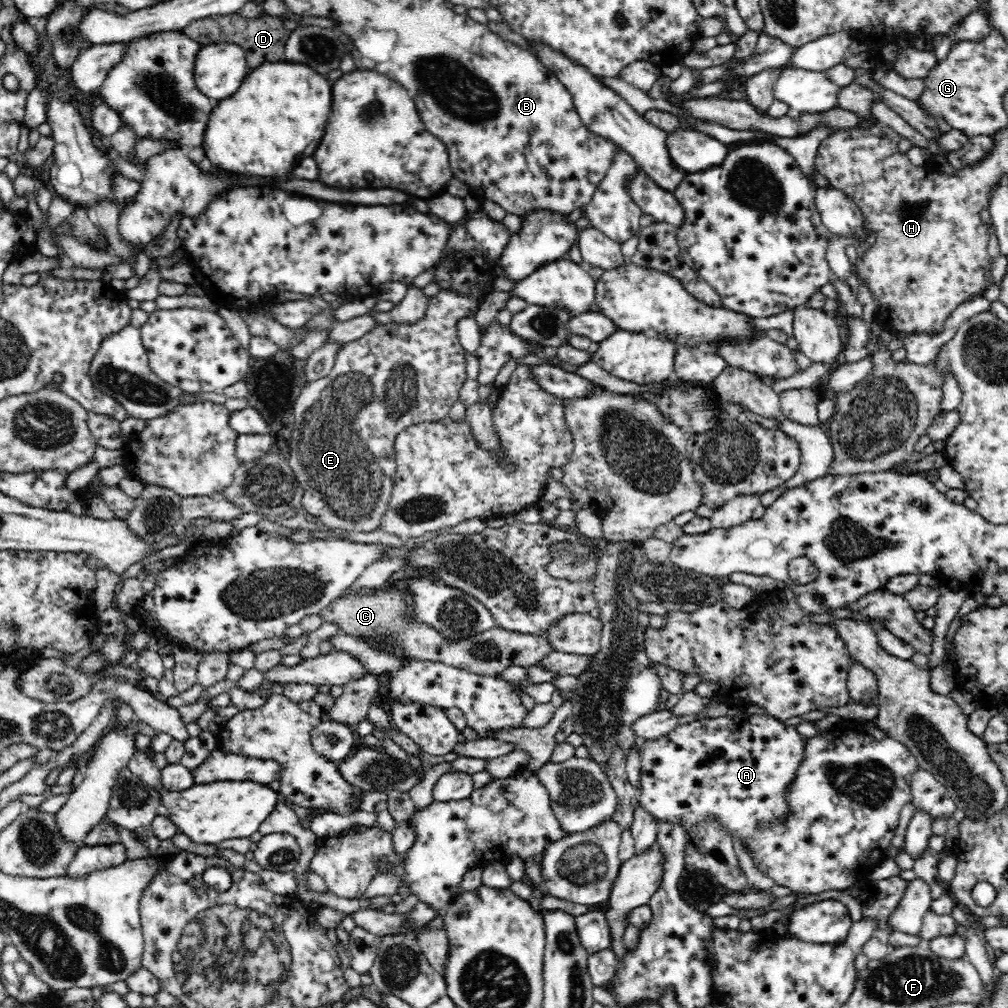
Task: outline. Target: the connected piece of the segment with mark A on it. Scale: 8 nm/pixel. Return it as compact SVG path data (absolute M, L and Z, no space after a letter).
M766 713L678 723L674 730L644 742L641 748L640 784L636 786L639 807L654 816L657 822L678 823L686 832L702 823L718 823L730 839L740 842L751 854L747 844L768 823L783 825L794 814L787 804L786 793L805 759L805 740L796 726Z

